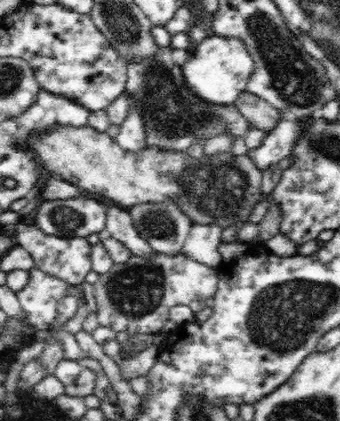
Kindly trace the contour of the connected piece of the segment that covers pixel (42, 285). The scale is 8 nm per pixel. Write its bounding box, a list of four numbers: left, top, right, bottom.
[16,265,73,332]

